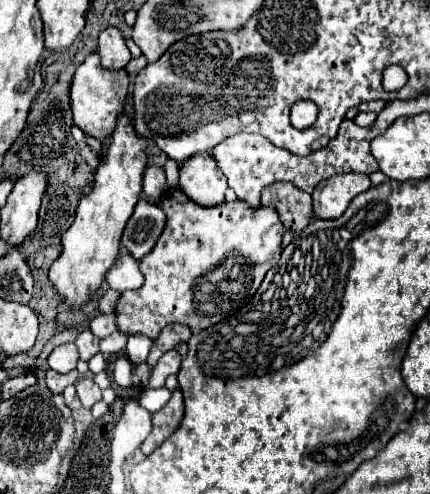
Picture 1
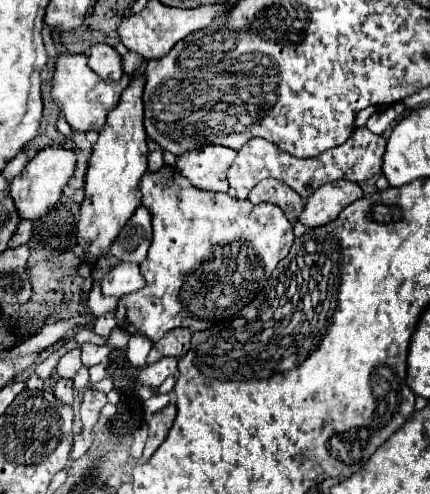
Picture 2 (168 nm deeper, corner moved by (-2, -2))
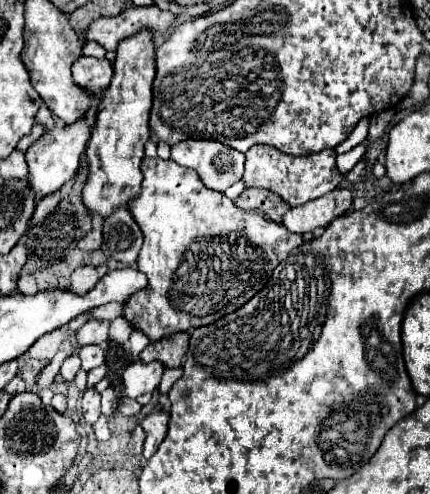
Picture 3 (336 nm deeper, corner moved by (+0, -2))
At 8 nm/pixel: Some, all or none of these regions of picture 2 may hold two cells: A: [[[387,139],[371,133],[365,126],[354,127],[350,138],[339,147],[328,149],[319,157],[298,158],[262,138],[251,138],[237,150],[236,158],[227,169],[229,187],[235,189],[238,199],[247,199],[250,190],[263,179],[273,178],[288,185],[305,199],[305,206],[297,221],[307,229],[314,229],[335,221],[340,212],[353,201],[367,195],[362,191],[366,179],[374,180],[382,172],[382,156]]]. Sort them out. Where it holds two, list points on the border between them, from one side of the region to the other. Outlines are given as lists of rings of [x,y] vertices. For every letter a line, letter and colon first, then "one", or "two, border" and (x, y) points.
A: two, border (363, 185), (351, 180), (338, 179), (322, 184), (306, 200)

